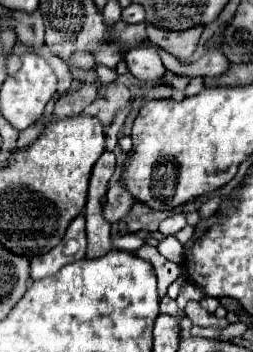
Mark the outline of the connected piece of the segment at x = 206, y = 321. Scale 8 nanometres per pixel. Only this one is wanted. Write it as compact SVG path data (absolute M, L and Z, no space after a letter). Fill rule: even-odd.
M189 302L185 306L185 314L191 318L193 325L201 327L218 327L224 329L229 325L226 318L215 318L213 314L209 314L199 302Z

